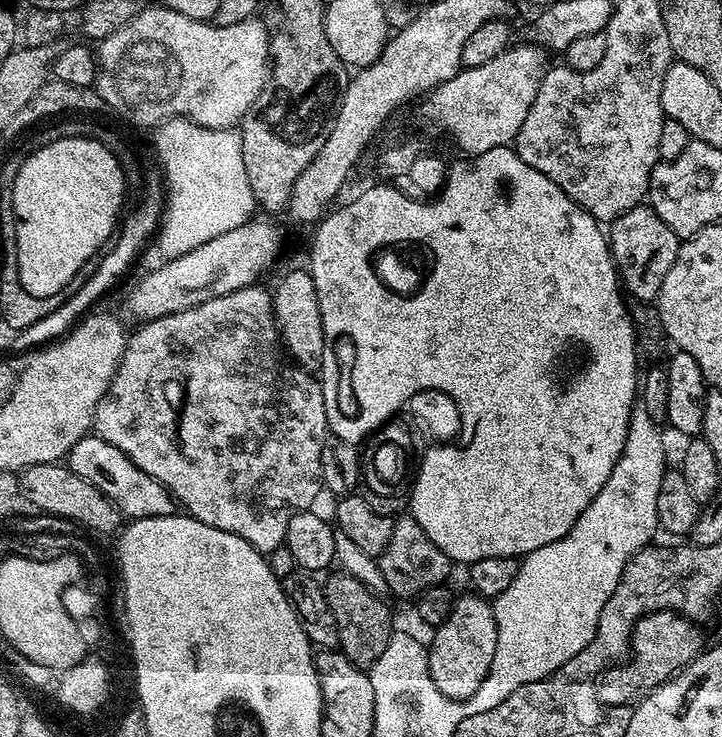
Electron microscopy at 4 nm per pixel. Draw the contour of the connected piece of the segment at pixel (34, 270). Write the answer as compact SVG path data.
M66 137L60 141L50 142L49 145L42 146L34 153L30 153L28 157L23 160L16 176L13 178L12 194L13 194L13 214L16 218L17 228L17 242L18 242L18 274L22 286L30 294L36 296L51 296L59 291L65 290L67 285L71 282L75 275L82 270L88 260L93 259L99 253L103 242L110 238L110 236L117 231L118 219L116 215L121 215L121 204L124 200L124 178L123 170L120 168L119 162L115 155L111 153L110 149L100 144L90 137Z

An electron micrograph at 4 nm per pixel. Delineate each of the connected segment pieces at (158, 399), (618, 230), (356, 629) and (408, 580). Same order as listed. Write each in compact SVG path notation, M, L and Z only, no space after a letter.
M259 283L250 284L222 298L202 302L197 308L141 323L137 327L140 329L129 335L128 345L124 347L108 393L98 402L94 432L106 442L118 446L118 450L122 450L130 458L130 462L138 466L138 470L146 470L150 478L158 478L160 485L172 493L179 507L187 515L193 516L206 526L233 532L238 538L250 542L250 546L254 546L260 552L271 554L276 547L284 544L286 526L290 526L290 518L294 518L294 514L299 512L309 511L314 496L322 488L322 442L330 435L330 429L320 381L309 369L302 368L286 358L276 326L276 316L272 313L272 292L260 287Z
M651 206L626 210L617 220L611 221L606 235L608 246L612 249L612 263L627 295L632 295L636 300L655 301L658 290L662 290L666 273L670 266L674 266L674 258L678 258L681 237L676 236L674 230L662 222L662 218L658 218Z
M341 570L334 571L329 580L323 581L326 602L330 602L330 611L334 614L334 620L338 625L339 651L350 658L355 665L370 668L382 654L392 637L394 625L392 614L384 600L373 593L358 578Z
M410 514L396 516L392 521L390 542L386 542L386 550L378 557L382 577L392 596L412 596L418 598L427 588L438 588L451 574L454 562L430 538L426 538L426 530L418 526L418 522Z

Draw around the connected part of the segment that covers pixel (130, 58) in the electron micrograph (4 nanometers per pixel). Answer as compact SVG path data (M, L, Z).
M163 6L145 7L133 20L126 22L126 26L99 41L96 92L111 111L144 128L151 129L166 120L180 117L193 120L203 128L235 129L253 111L252 103L259 98L263 88L265 91L270 76L270 31L256 19L255 15L251 15L242 22L217 24L191 20L186 18L186 14L178 14L178 10Z

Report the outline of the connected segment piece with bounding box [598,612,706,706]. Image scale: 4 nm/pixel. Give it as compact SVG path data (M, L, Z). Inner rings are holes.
M650 612L643 616L632 632L630 658L602 673L598 684L601 702L609 706L631 705L654 691L659 684L666 683L677 672L681 672L705 647L706 641L700 633L700 626L678 612Z

